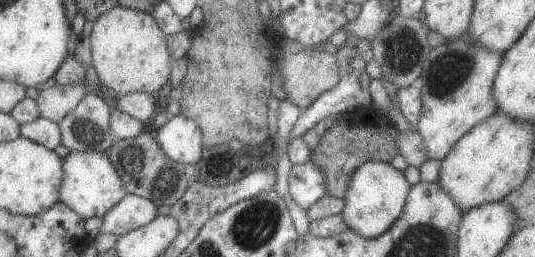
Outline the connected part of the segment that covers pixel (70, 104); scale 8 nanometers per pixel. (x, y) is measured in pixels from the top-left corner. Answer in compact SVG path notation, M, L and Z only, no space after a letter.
M55 84L43 91L39 90L37 101L41 107L41 116L57 123L62 122L78 108L86 95L86 84Z

